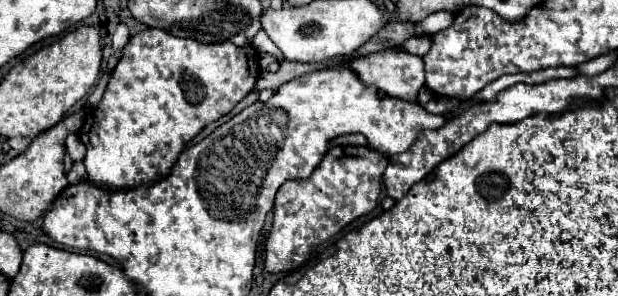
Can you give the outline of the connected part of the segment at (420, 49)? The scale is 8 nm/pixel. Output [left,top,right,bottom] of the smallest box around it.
[403,37,431,55]

